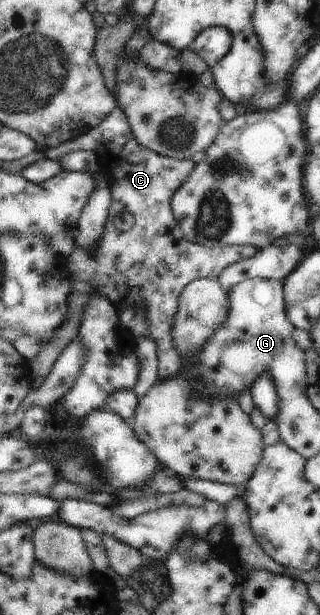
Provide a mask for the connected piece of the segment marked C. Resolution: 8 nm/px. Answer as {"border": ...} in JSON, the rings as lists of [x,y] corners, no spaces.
{"border":[[[113,108],[113,111],[91,131],[75,139],[66,141],[57,147],[43,150],[45,158],[58,160],[68,153],[87,150],[93,152],[102,162],[102,170],[107,173],[110,180],[110,192],[112,197],[109,215],[105,222],[105,233],[101,235],[96,248],[84,248],[75,246],[67,256],[66,269],[69,277],[75,282],[87,282],[95,291],[106,297],[113,307],[117,308],[120,325],[129,329],[137,339],[143,336],[151,336],[156,341],[158,349],[158,374],[159,381],[173,378],[180,369],[180,353],[173,341],[173,328],[181,292],[195,280],[203,278],[217,279],[221,272],[234,263],[249,259],[257,253],[255,246],[215,246],[207,247],[190,242],[181,231],[175,221],[172,212],[171,200],[173,194],[181,187],[181,184],[191,175],[193,168],[203,159],[204,153],[196,154],[188,160],[166,158],[154,151],[145,149],[136,142],[127,118],[123,111]]]}

